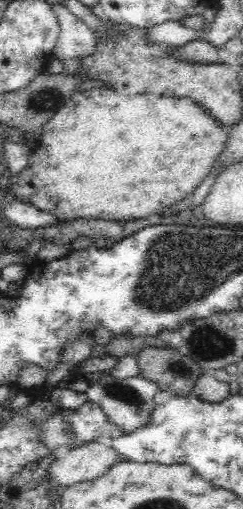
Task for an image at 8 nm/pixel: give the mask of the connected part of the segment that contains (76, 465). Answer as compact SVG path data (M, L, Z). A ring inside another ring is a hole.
M93 440L73 447L61 459L52 458L48 463L49 477L66 488L105 475L121 459L113 446Z

